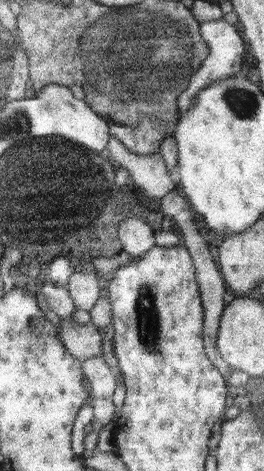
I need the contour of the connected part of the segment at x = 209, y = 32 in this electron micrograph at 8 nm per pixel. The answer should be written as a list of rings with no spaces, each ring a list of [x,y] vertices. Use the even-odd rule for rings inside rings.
[[[223,19],[204,21],[200,22],[200,34],[202,34],[202,38],[208,44],[209,54],[206,56],[204,62],[200,64],[198,71],[192,74],[186,89],[179,95],[176,107],[176,125],[178,124],[178,120],[180,120],[180,116],[182,116],[182,112],[186,112],[192,106],[192,102],[194,102],[198,91],[214,82],[214,80],[240,74],[241,64],[244,61],[243,55],[246,53],[246,45],[244,45],[244,38],[239,26],[230,24]]]

